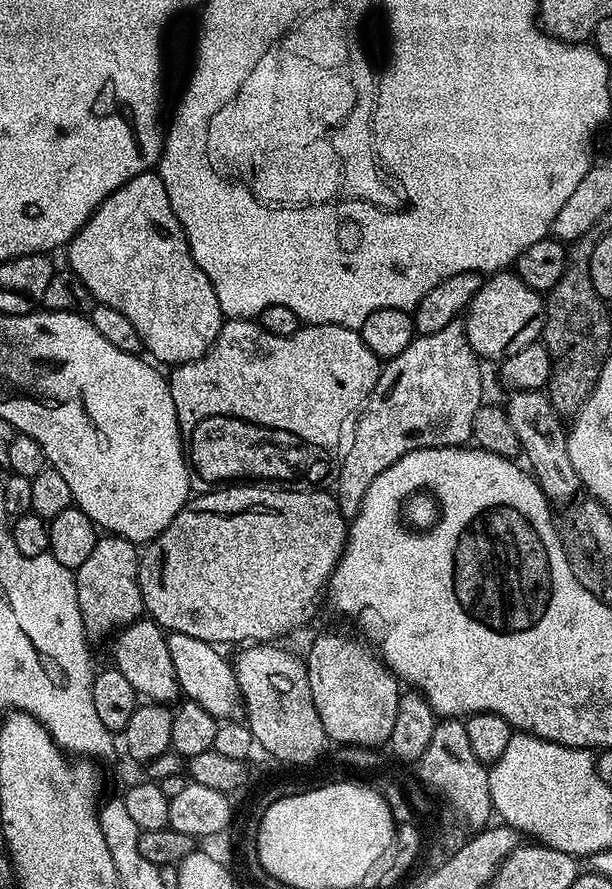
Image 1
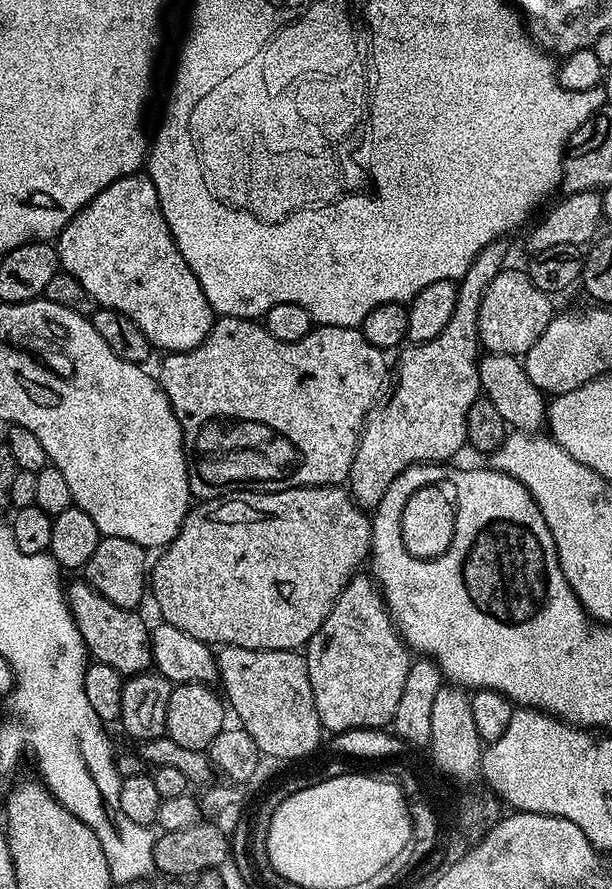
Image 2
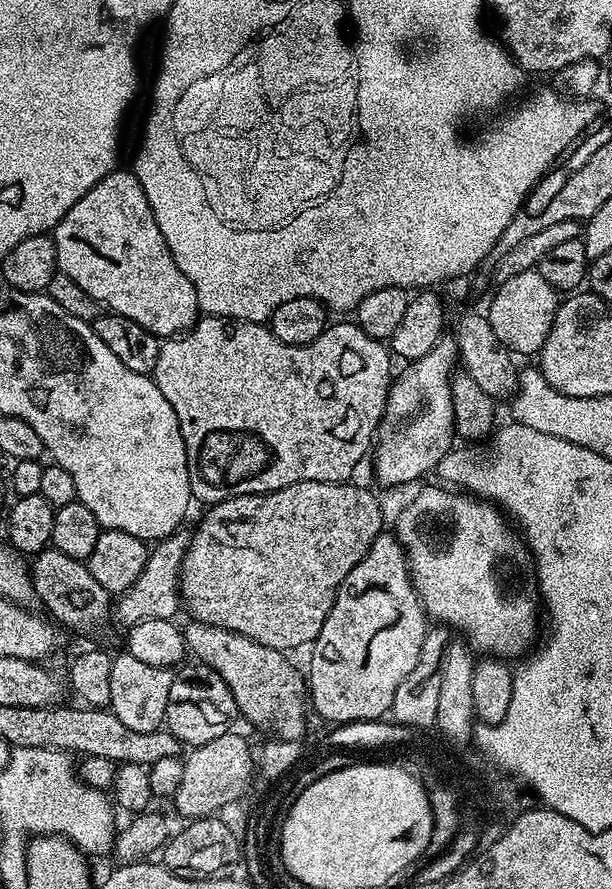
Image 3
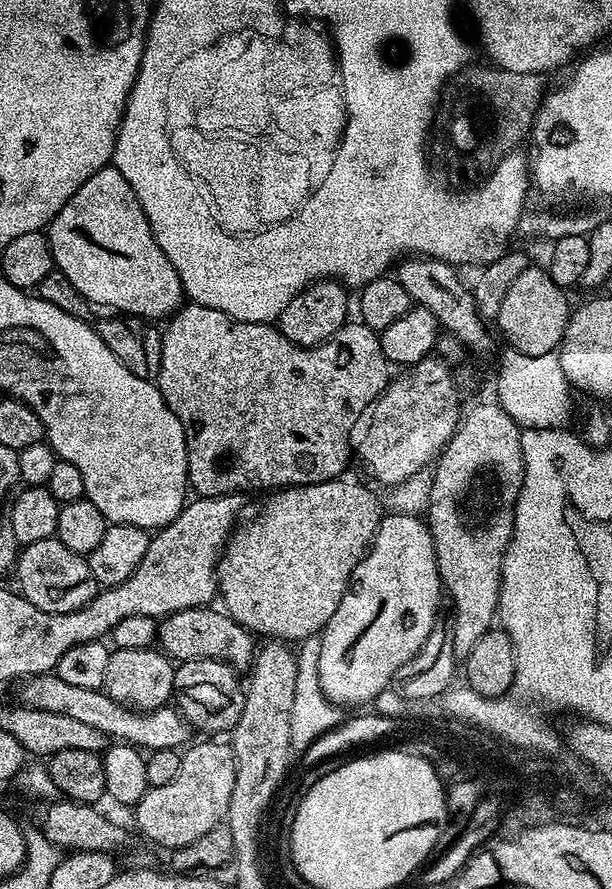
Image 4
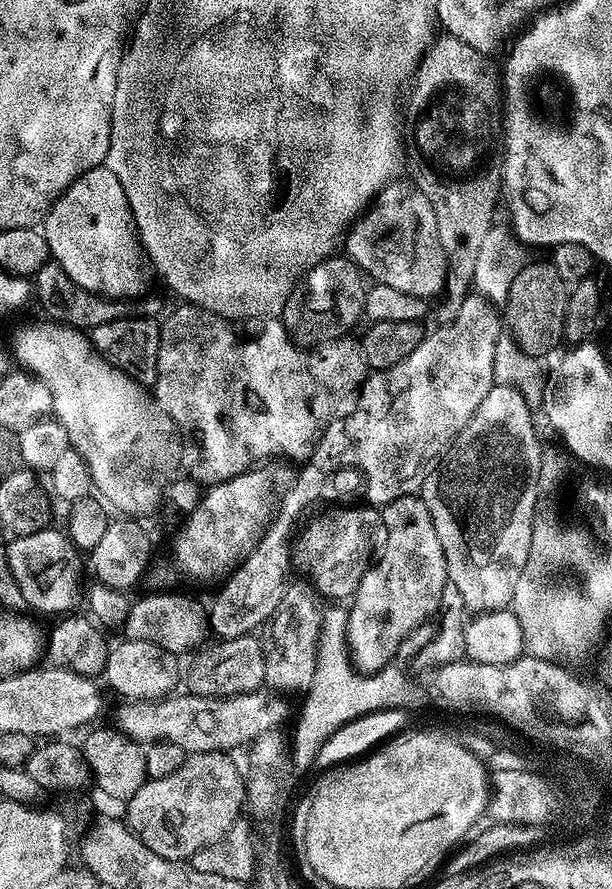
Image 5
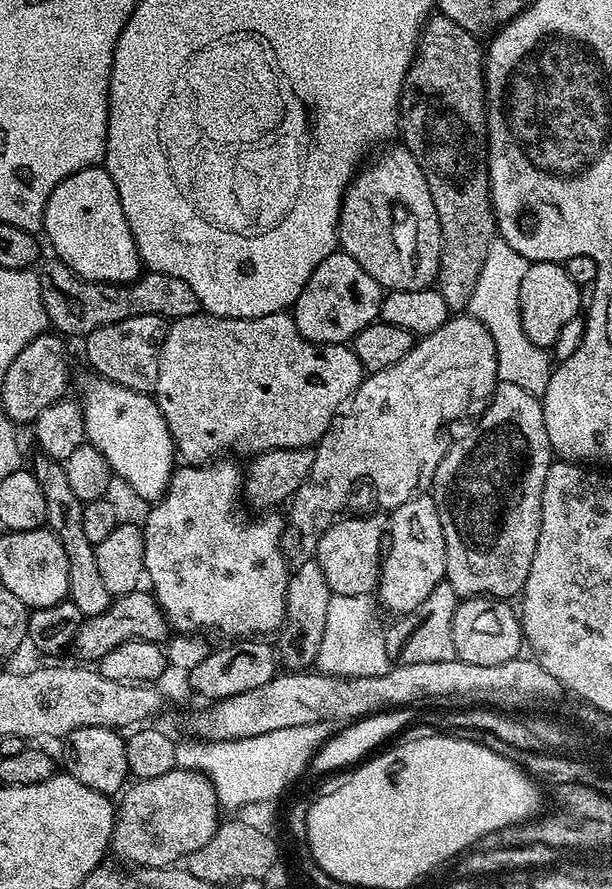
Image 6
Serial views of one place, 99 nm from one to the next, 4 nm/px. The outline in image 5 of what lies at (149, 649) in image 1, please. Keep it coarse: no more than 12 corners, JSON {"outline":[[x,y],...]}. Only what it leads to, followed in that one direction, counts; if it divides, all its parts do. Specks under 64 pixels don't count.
{"outline":[[49,526],[7,541],[31,611],[73,611],[81,549]]}

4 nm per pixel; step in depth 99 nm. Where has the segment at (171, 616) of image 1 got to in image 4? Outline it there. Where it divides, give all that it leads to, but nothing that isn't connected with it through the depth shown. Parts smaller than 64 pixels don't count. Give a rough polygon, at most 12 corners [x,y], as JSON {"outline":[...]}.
{"outline":[[344,479],[273,491],[216,566],[223,611],[301,642],[382,515]]}

